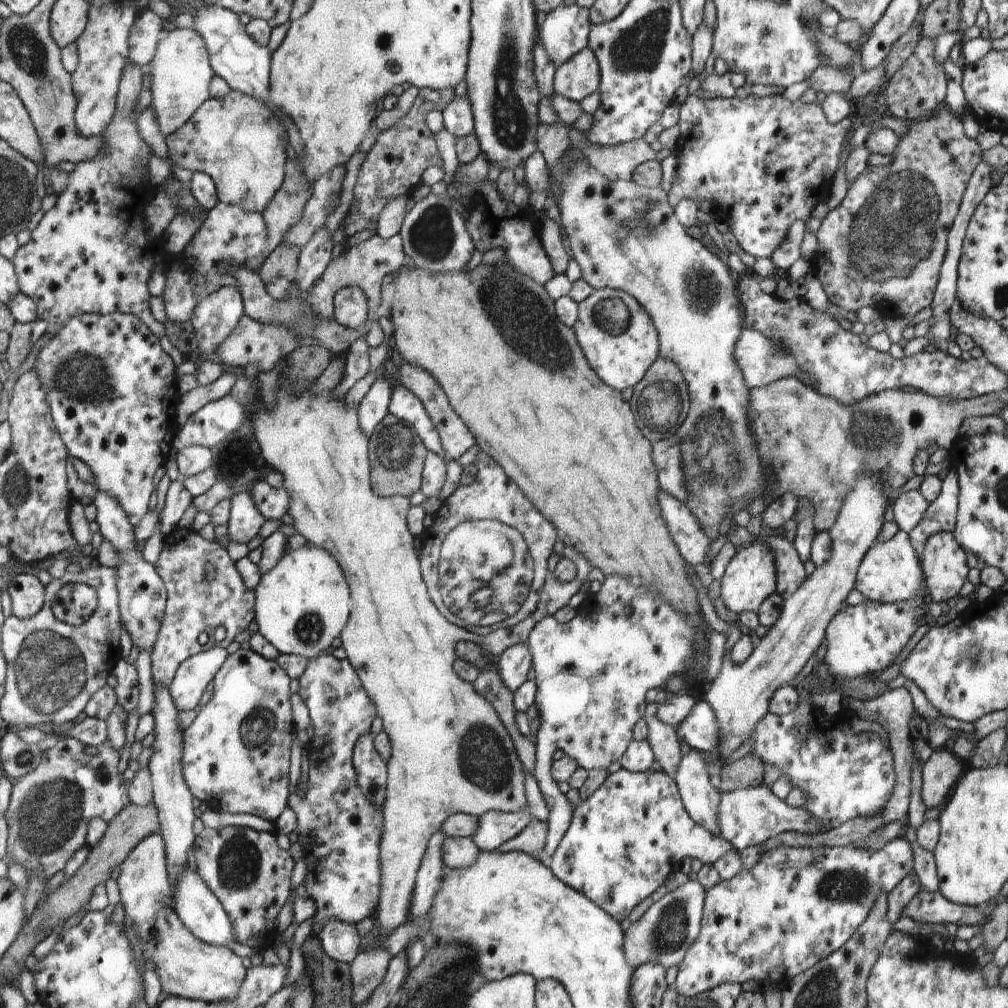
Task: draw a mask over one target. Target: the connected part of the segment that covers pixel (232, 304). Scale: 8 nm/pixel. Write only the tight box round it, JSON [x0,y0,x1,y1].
[190,285,244,359]

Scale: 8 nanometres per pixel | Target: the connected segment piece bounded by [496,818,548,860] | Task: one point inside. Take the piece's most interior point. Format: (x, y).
(531, 840)

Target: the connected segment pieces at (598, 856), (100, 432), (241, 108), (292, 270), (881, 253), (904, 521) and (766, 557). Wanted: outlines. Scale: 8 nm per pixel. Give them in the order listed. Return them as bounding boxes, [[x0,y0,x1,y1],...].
[[550,768,731,923],[35,313,179,527],[165,90,291,214],[258,242,301,283],[811,105,983,317],[892,489,929,533],[721,541,776,614]]

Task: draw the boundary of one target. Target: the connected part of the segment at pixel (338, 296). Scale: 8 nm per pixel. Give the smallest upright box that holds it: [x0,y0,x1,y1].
[333,285,370,330]

